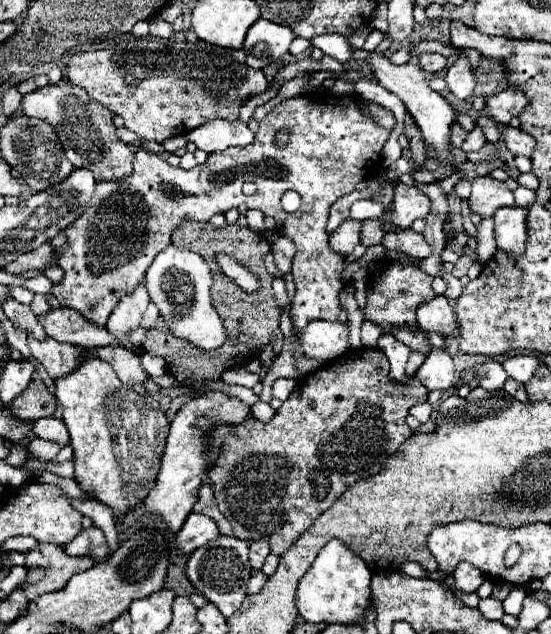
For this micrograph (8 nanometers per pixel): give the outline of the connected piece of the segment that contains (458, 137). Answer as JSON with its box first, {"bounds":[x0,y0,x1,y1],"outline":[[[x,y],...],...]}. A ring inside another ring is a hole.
{"bounds":[451,122,469,148],"outline":[[[455,122],[453,128],[451,128],[451,142],[453,142],[453,146],[461,148],[461,144],[467,140],[467,136],[469,136],[469,132],[465,128],[461,128],[461,124]]]}

